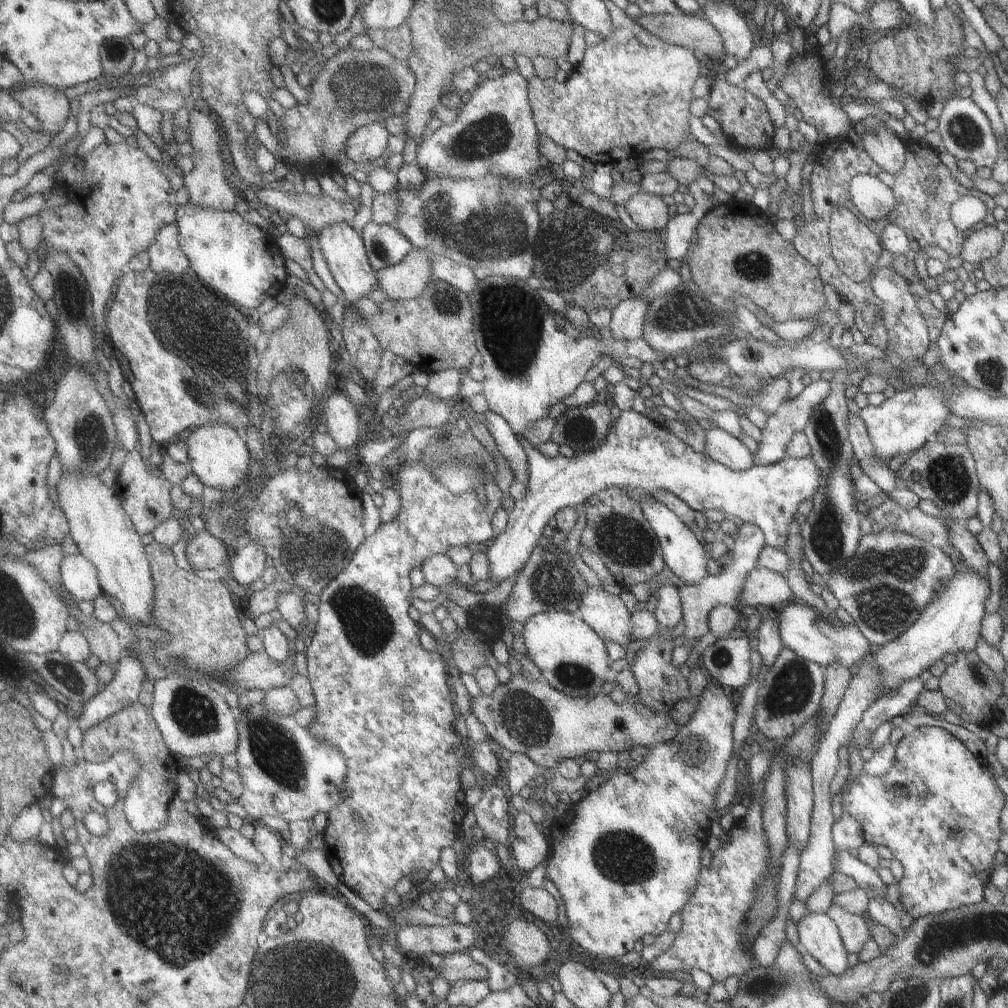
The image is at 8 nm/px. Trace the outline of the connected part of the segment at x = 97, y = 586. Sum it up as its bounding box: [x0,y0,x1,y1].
[61,553,104,603]

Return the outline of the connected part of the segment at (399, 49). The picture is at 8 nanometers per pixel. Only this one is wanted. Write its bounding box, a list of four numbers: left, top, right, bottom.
[370,22,413,60]

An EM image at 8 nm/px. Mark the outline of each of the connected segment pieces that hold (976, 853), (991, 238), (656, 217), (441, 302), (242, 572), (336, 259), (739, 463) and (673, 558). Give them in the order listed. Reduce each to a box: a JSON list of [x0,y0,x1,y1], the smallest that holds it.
[[840,726,1007,920],[959,225,1003,263],[624,191,670,231],[365,278,479,376],[232,541,268,586],[321,222,379,304],[703,427,754,471],[640,494,708,585]]

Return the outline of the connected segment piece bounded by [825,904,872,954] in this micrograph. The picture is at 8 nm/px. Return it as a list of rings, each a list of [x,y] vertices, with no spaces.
[[[832,904],[825,911],[825,914],[836,924],[842,945],[849,954],[859,954],[863,950],[864,944],[872,939],[862,915],[845,912],[844,908],[836,904]]]

